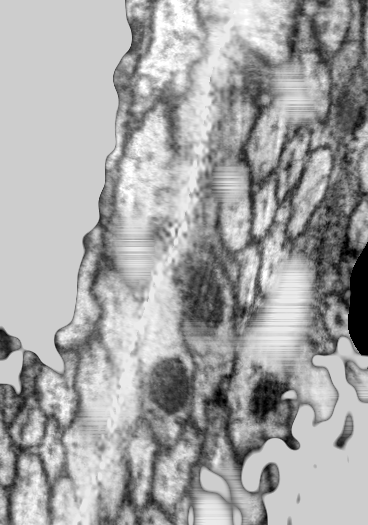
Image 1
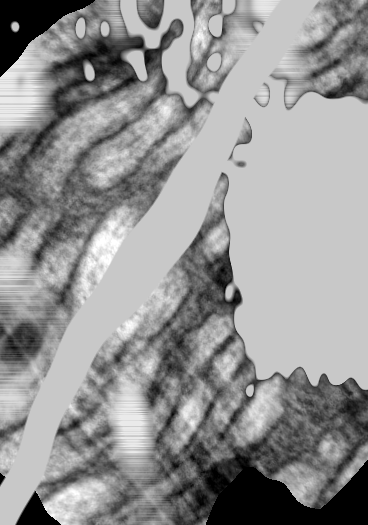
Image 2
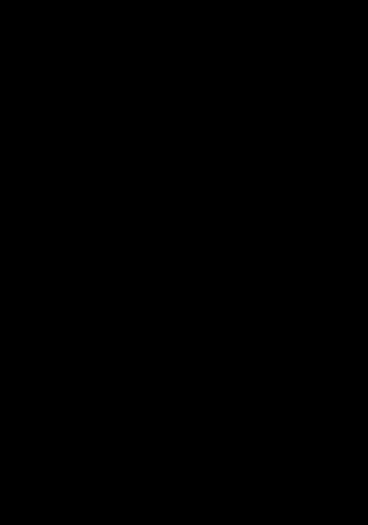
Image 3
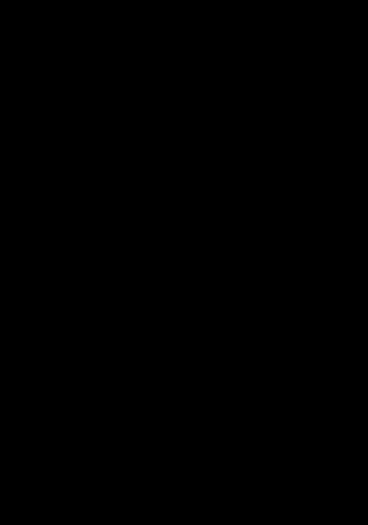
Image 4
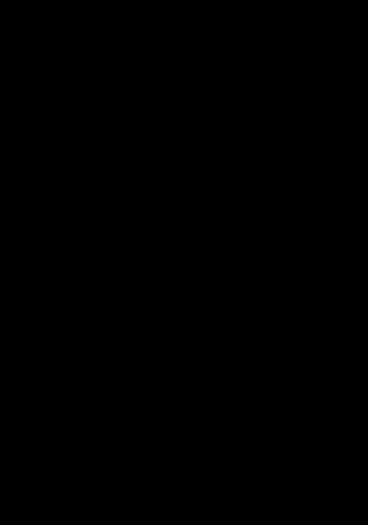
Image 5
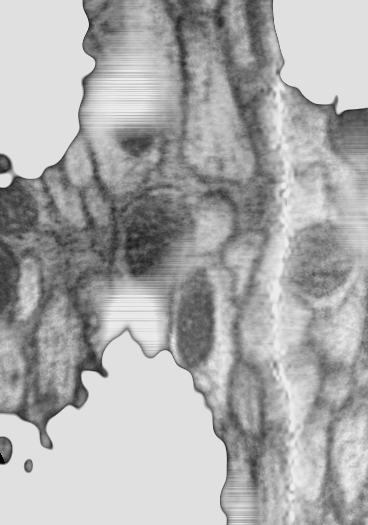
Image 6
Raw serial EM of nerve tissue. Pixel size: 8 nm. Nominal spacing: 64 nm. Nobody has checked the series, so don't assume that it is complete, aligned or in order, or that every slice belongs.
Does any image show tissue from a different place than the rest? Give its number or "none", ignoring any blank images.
none

